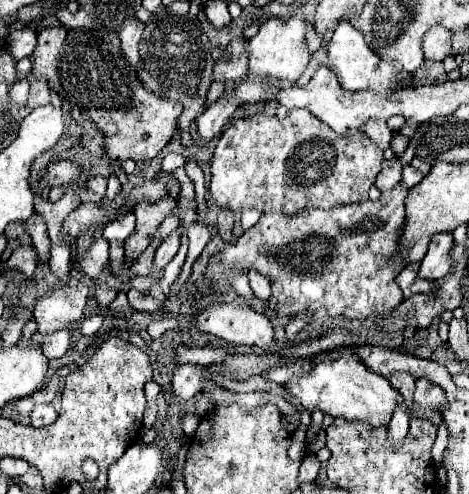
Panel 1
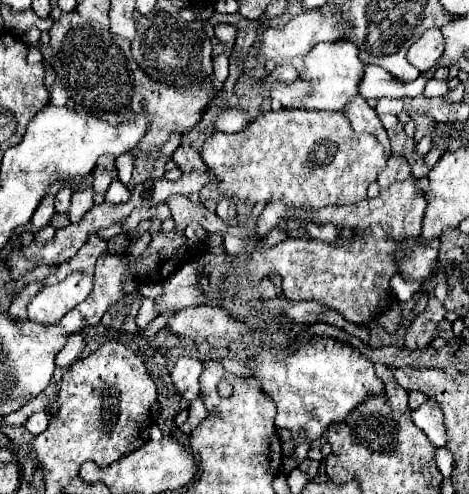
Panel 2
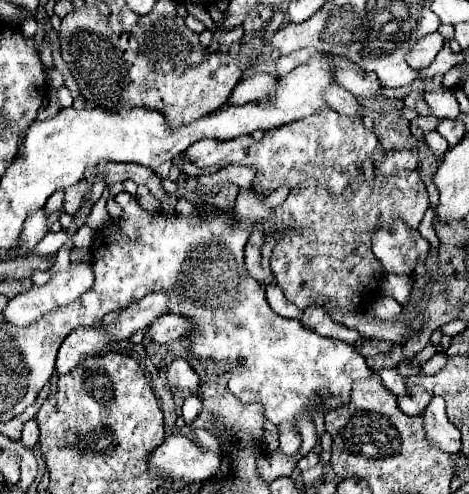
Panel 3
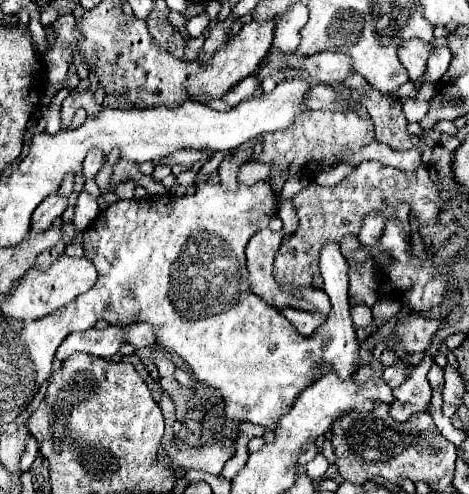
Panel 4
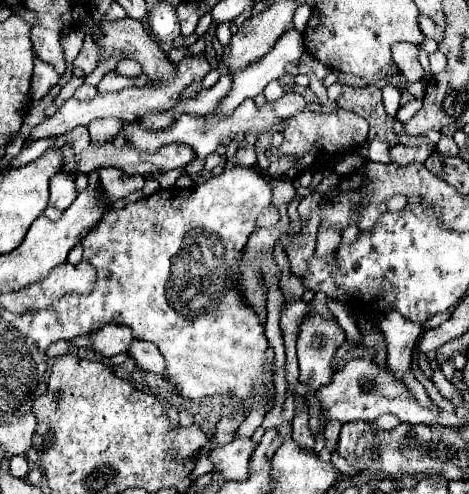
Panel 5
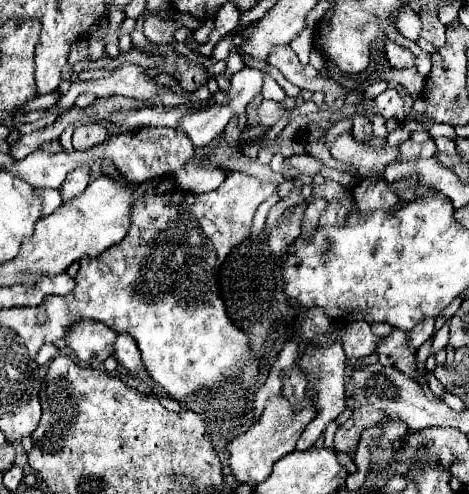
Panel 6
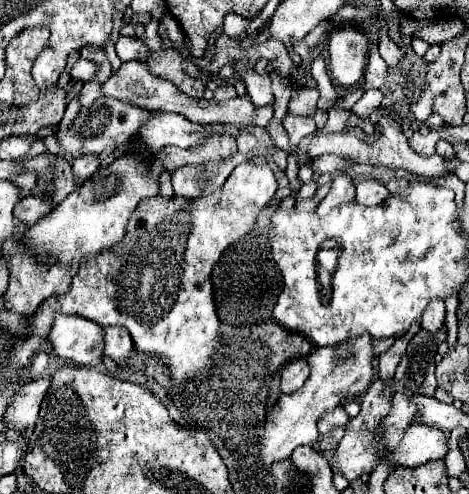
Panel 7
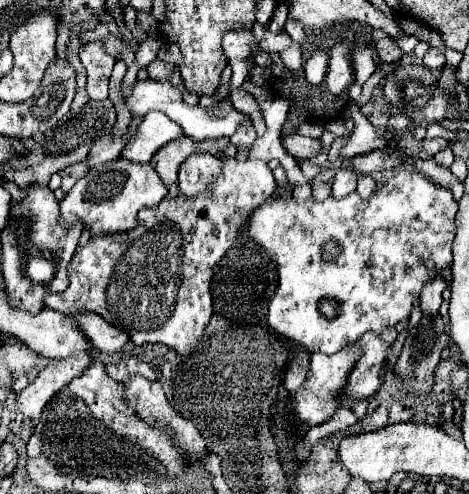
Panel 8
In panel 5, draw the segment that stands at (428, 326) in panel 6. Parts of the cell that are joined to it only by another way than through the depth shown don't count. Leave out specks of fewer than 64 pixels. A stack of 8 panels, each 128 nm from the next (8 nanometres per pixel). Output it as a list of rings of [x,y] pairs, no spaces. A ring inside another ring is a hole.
[[[392,310],[384,314],[380,322],[380,330],[386,336],[386,348],[388,348],[388,368],[392,368],[396,378],[402,378],[404,372],[410,368],[416,342],[422,334],[420,324],[412,324],[400,316],[400,312]]]

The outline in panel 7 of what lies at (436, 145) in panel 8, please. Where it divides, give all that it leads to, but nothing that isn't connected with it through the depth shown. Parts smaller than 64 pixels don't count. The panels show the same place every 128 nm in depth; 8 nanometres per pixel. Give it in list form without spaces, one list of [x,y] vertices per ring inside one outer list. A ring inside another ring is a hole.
[[[430,130],[426,136],[422,136],[422,134],[414,134],[412,138],[410,138],[410,146],[416,150],[416,152],[420,152],[420,154],[424,154],[424,156],[430,156],[430,154],[434,154],[436,152],[436,142],[440,140],[440,132],[438,130]]]

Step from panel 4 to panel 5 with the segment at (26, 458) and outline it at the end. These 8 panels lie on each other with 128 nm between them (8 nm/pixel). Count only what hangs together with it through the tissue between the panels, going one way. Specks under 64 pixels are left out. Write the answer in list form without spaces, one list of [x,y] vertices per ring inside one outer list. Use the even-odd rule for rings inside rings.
[[[12,456],[12,460],[10,460],[10,472],[12,472],[12,476],[16,476],[16,478],[24,478],[26,474],[28,474],[28,462],[26,462],[26,458],[22,458],[22,456]]]

